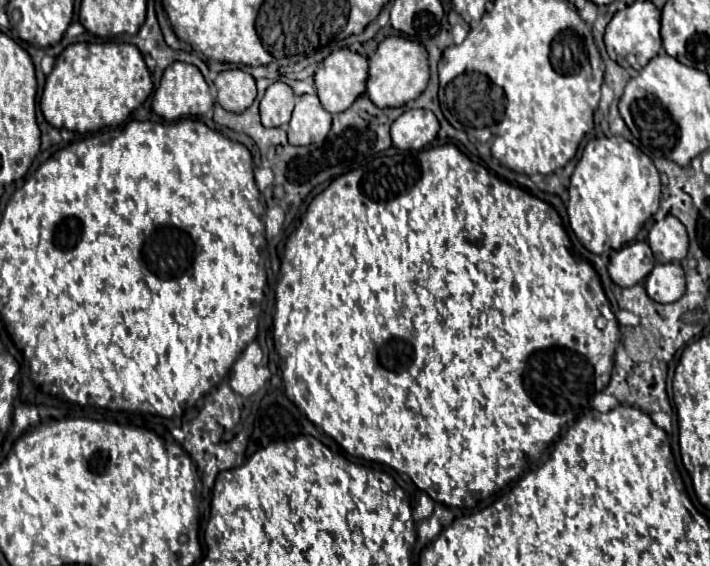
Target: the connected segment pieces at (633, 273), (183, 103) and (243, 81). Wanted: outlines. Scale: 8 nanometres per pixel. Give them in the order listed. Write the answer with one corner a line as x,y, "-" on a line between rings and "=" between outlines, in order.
631,242
623,246
609,262
609,276
617,286
635,286
653,270
655,258
645,242
=
173,62
169,68
165,68
159,88
153,94
153,112
159,114
165,120
179,120
179,118
191,118
191,116
203,116
213,106
211,90
199,72
197,66
185,64
185,62
=
243,70
219,72
213,84
217,92
217,102
233,114
243,114
257,96
253,76

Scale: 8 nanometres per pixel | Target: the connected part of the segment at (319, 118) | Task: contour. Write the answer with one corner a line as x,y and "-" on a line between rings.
315,94
297,98
293,118
289,122
289,144
323,146
331,128
331,114
321,106

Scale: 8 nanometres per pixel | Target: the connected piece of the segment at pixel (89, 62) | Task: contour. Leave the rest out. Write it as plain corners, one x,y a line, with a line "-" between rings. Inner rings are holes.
101,42
101,44
69,44
55,62
53,72
45,80
45,88
41,94
41,112
45,120
55,128
67,128
71,132
95,132
105,126
119,126
127,120
127,116
139,108
145,98
151,94
153,82
151,74
143,62
141,52
133,44
115,44
115,42

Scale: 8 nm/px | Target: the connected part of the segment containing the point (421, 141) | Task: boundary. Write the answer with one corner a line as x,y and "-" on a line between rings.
405,110
391,124
391,140
399,150
423,150
439,132
431,110

